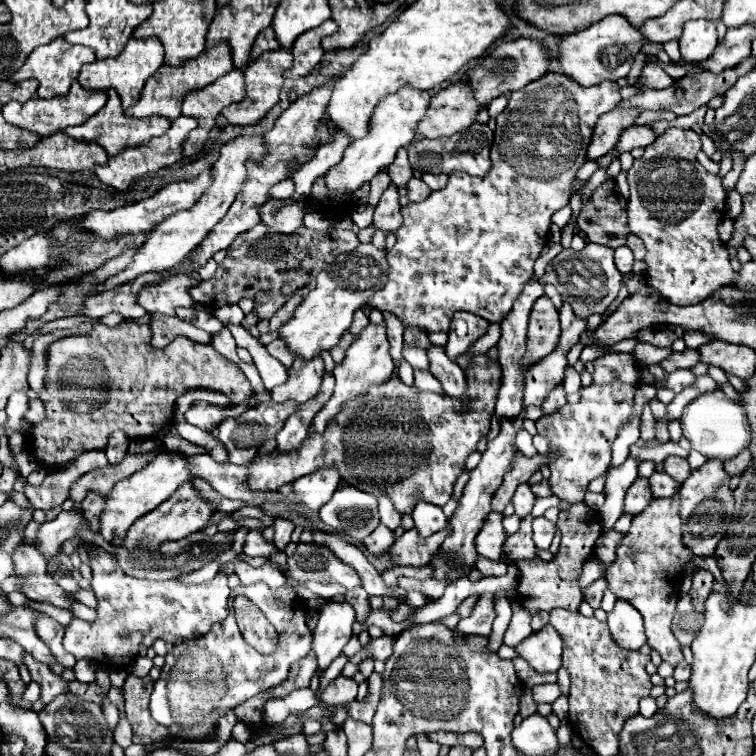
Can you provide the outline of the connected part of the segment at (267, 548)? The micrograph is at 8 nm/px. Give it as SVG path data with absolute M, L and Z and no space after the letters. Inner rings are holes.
M250 529L246 535L242 553L246 553L248 557L270 557L272 553L276 553L276 545L266 543L260 529Z

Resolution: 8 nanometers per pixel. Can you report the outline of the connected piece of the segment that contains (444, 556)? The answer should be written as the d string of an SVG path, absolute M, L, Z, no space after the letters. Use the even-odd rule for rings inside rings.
M522 417L512 419L512 421L504 421L502 427L500 427L498 437L488 443L488 449L482 453L480 463L470 473L470 479L468 479L468 483L464 487L464 493L462 493L462 499L460 499L454 515L448 519L450 535L444 539L444 543L440 545L440 551L432 559L432 569L434 569L434 577L436 579L456 581L460 577L468 577L470 571L474 569L474 563L476 563L476 557L478 557L474 539L480 533L486 517L490 515L490 511L492 511L490 509L490 499L492 499L494 491L502 485L502 477L508 471L508 467L510 467L510 463L512 463L512 459L516 455L514 439L516 439L516 433L520 429L522 429ZM438 561L452 561L452 563L444 565L444 563L438 563Z

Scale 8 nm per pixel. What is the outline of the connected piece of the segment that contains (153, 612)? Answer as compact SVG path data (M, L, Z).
M94 547L94 551L96 555L90 559L90 587L98 597L98 617L92 623L72 619L64 635L64 649L74 653L76 659L92 659L96 663L126 667L138 655L140 645L152 647L156 639L164 639L170 645L184 643L188 639L206 635L214 623L228 615L230 587L224 573L218 573L212 583L204 585L138 579L116 571L114 559L108 557L104 549Z

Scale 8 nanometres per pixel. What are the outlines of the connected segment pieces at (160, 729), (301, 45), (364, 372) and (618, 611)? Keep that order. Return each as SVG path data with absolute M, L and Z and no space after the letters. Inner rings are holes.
M128 677L124 683L124 699L126 699L126 709L124 715L128 723L132 725L134 731L134 743L144 745L148 753L154 749L164 749L168 741L174 741L176 737L170 733L168 727L156 723L150 715L148 703L150 703L150 693L152 693L154 681L150 677Z
M332 19L324 21L320 27L306 31L304 35L300 35L296 39L296 43L292 45L292 55L294 55L294 65L286 71L286 77L292 77L292 79L298 79L298 77L304 77L308 75L322 59L324 51L322 51L322 45L320 41L328 35L336 33L336 23Z
M370 323L368 327L364 327L364 331L356 337L356 343L352 343L346 351L346 359L340 367L334 369L334 379L336 379L336 387L334 393L330 397L330 401L322 407L322 411L316 415L316 419L312 421L312 427L308 429L308 435L312 433L324 433L326 425L336 417L336 413L340 411L342 403L356 399L356 395L364 393L370 385L374 383L386 383L390 377L394 375L394 359L390 355L390 343L388 343L388 335L386 335L386 323L374 325Z
M616 603L614 611L608 613L608 627L614 643L622 649L640 649L647 643L644 621L630 603Z

